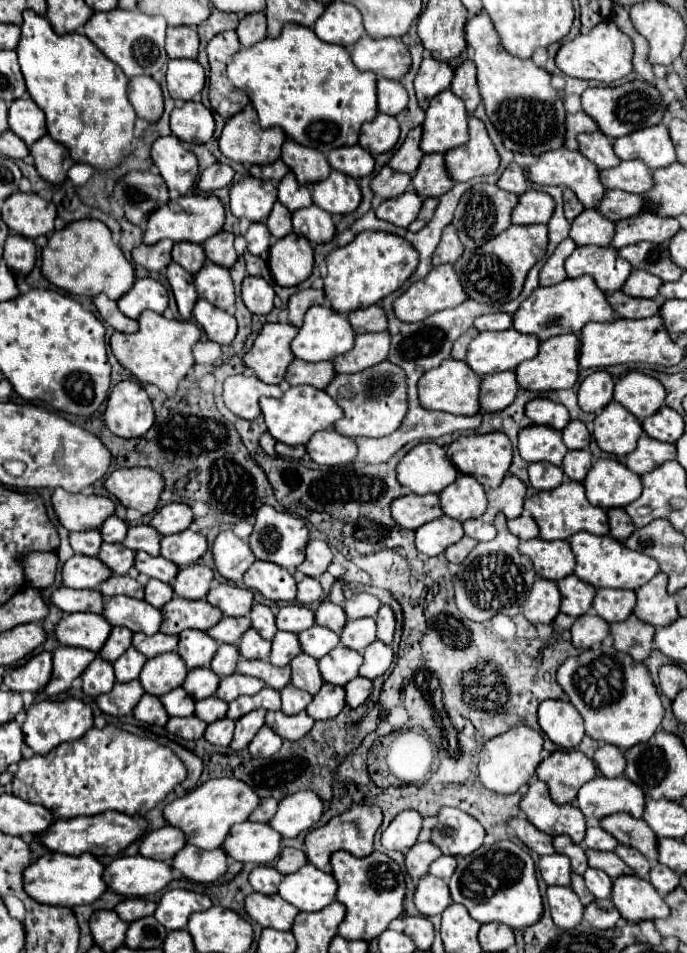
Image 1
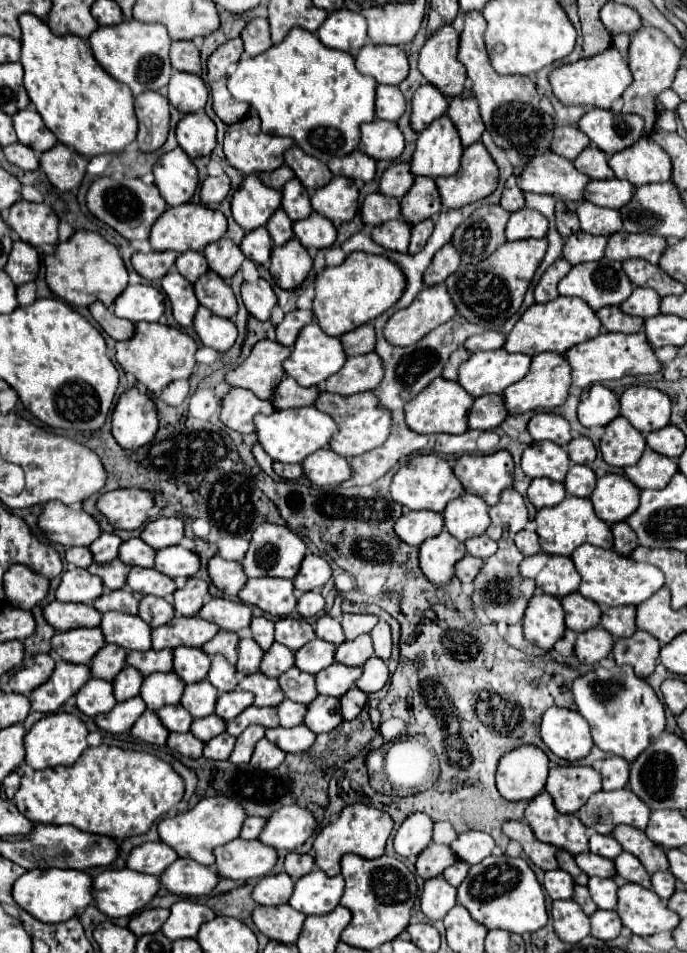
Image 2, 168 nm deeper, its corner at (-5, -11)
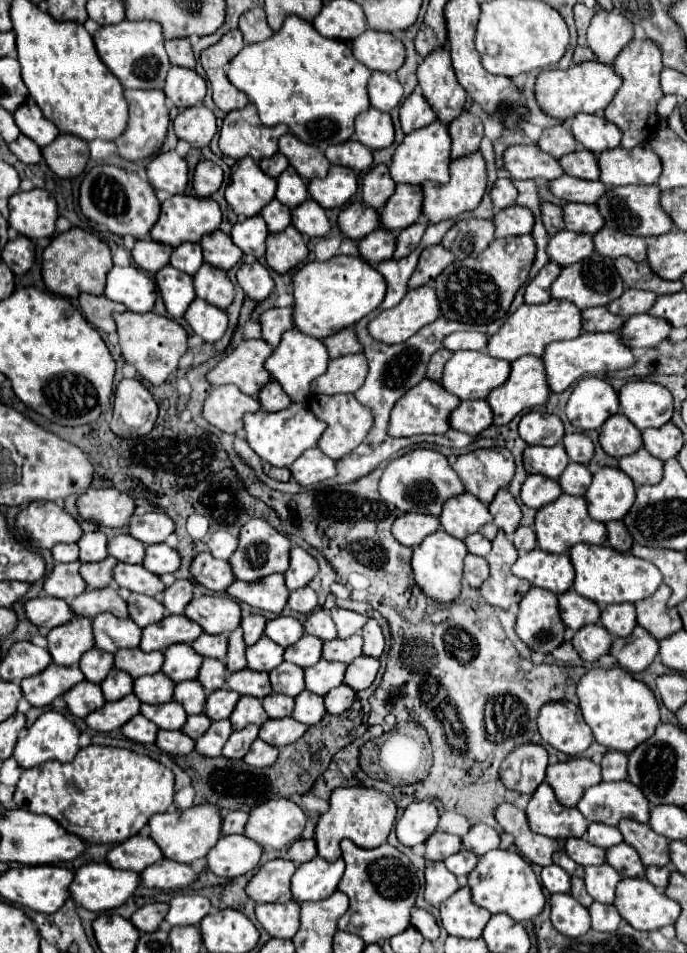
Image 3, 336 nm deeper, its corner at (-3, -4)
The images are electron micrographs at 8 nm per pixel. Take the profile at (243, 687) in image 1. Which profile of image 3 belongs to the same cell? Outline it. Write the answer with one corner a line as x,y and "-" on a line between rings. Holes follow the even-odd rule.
217,689
217,691
213,691
213,693
207,697
207,703
205,703
207,715
209,715
213,721
217,721
217,719
227,719
227,717
233,713
239,697
241,697
241,695
233,693
231,689

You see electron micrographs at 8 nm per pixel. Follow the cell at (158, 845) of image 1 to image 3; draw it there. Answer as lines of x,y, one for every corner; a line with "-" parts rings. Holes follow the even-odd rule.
133,835
131,839
115,845
107,855
109,865
117,869
133,869
137,873
143,873
159,859
163,859
161,847
151,837
141,835

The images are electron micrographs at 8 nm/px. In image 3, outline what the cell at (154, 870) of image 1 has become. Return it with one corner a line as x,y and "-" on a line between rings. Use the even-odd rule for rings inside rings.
87,863
75,871
69,891
81,907
101,913
121,907
139,883
141,877
135,871
115,869
109,863

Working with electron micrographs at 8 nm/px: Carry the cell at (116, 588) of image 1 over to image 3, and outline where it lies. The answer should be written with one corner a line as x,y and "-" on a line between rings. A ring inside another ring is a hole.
111,587
105,589
93,589
93,591
85,591
79,597
71,599
71,609
79,615
79,617
95,617
103,611
109,611
117,617
129,617
129,609
127,609
127,601
119,597
119,593

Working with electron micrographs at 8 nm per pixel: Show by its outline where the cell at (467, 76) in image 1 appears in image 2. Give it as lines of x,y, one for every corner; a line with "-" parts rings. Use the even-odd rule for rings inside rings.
455,98
449,102
447,116
455,124
463,148
475,144
481,140
481,134
485,132
485,124
479,116
479,106
473,98

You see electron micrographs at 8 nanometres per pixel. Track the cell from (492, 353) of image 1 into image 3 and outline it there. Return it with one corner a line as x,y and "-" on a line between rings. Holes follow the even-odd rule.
455,351
445,363
441,383
463,401
485,399
491,389
507,381
509,369
509,361
489,357
485,351

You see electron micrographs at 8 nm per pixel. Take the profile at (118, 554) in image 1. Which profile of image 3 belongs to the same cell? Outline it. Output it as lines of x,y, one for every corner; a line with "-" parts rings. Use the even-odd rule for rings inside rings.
107,557
105,561
97,563
83,563
81,565
81,577
87,581
89,589
103,589
113,581
113,569
119,561
113,561
113,557

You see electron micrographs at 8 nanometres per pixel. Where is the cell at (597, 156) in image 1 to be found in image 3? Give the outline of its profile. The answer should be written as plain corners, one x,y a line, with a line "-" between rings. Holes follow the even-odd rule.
579,147
577,151
565,155
559,159
563,171
571,177
577,179
599,179
599,169
597,169
597,155
589,153
589,149

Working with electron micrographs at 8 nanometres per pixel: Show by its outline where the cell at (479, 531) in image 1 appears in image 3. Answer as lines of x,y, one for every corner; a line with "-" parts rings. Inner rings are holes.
473,533
473,535
465,537
463,541
465,541
469,553
473,553
473,555
481,555
481,557
485,557
485,555
491,551
491,541
485,539
481,533

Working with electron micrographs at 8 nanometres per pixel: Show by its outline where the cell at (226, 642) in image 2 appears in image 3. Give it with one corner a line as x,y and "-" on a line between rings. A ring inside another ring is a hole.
203,633
199,639
195,639
191,643
191,647
203,655
203,657
213,657
219,661
225,661
225,653
227,653
227,635
211,635
211,633

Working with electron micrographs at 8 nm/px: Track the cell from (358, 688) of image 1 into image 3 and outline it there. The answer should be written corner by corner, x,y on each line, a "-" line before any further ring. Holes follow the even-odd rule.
343,683
343,685
339,685
337,689
331,689
325,695
325,709
331,715
341,715
347,709
351,709
353,701
355,701
355,691
349,685

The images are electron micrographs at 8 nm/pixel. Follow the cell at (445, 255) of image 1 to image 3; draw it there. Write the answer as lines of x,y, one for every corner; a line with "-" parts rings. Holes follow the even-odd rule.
431,245
427,247
421,257
419,257
419,265
413,271
411,279
409,279
409,287
421,287
421,285
429,285
431,281
435,281
435,277
453,261
453,253
445,251
443,245

